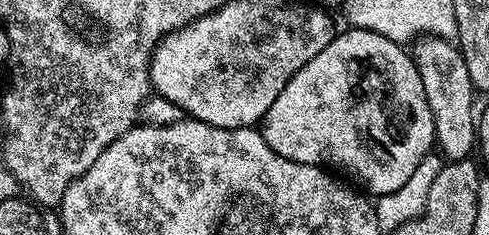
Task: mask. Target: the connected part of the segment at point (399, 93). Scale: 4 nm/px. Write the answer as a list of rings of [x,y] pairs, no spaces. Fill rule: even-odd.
[[[357,29],[335,34],[332,42],[286,82],[280,97],[272,101],[260,130],[270,148],[284,157],[297,163],[331,163],[326,165],[339,167],[355,179],[353,182],[359,188],[367,187],[362,189],[374,197],[400,189],[436,143],[432,109],[411,52],[380,33]]]

